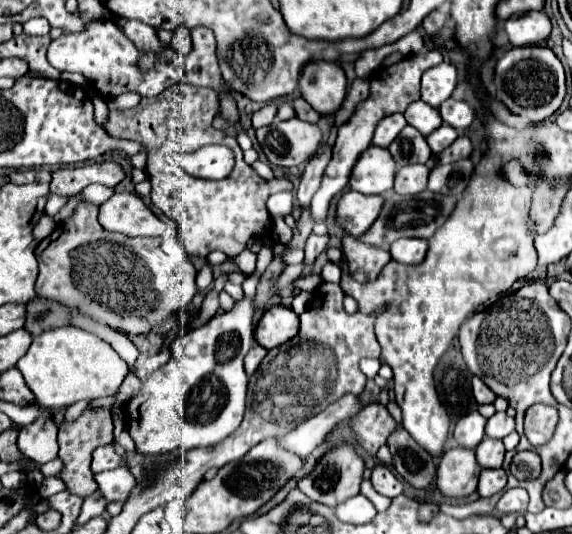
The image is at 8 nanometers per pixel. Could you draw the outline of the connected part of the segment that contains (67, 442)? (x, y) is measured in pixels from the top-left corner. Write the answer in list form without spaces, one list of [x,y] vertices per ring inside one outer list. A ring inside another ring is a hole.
[[[85,408],[75,422],[61,424],[61,454],[59,454],[59,458],[65,462],[65,468],[59,474],[59,478],[67,482],[67,488],[71,492],[85,498],[89,492],[97,490],[93,472],[89,472],[91,454],[95,448],[111,444],[111,442],[113,442],[113,418],[107,408]]]

